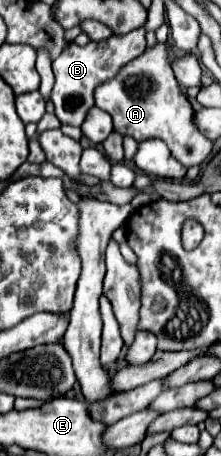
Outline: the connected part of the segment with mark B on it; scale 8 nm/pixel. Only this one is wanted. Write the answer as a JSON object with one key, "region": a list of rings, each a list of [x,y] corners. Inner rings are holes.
{"region":[[[137,28],[129,34],[113,34],[107,40],[101,42],[89,42],[85,46],[79,46],[75,42],[69,42],[65,50],[59,54],[59,58],[53,60],[53,74],[55,74],[55,86],[51,92],[51,100],[55,104],[55,116],[63,124],[81,126],[85,114],[95,106],[93,102],[93,90],[101,86],[101,82],[107,82],[119,70],[131,62],[133,58],[141,56],[145,52],[145,28]]]}

